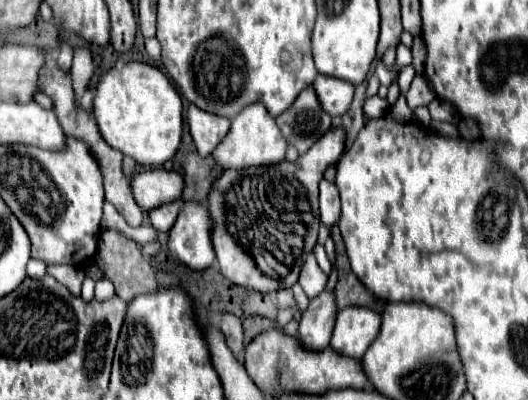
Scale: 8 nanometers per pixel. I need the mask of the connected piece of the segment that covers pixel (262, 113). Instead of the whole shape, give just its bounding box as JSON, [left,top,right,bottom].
[211,103,287,169]

